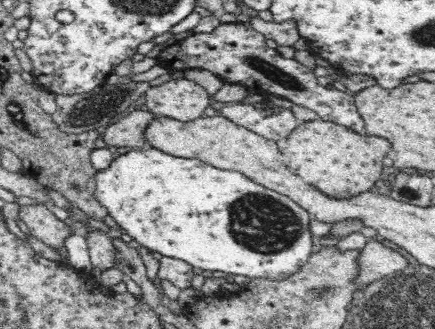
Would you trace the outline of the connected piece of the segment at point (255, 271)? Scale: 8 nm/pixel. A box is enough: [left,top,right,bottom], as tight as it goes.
[94,147,312,280]

